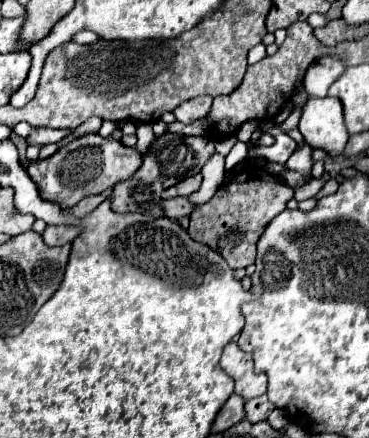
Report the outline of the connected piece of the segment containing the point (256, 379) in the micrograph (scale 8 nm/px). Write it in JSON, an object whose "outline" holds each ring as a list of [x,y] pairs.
{"outline":[[[230,341],[222,353],[220,367],[236,381],[236,393],[242,399],[254,399],[266,393],[268,379],[262,371],[254,369],[252,357],[236,345],[236,341]]]}

